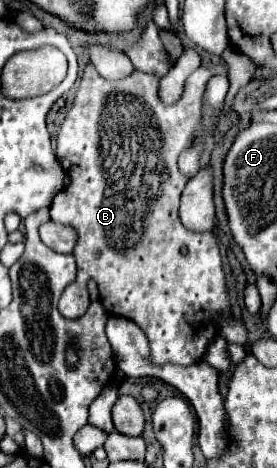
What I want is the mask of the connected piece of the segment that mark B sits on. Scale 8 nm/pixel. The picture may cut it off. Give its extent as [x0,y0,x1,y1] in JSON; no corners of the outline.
[50,62,228,366]

